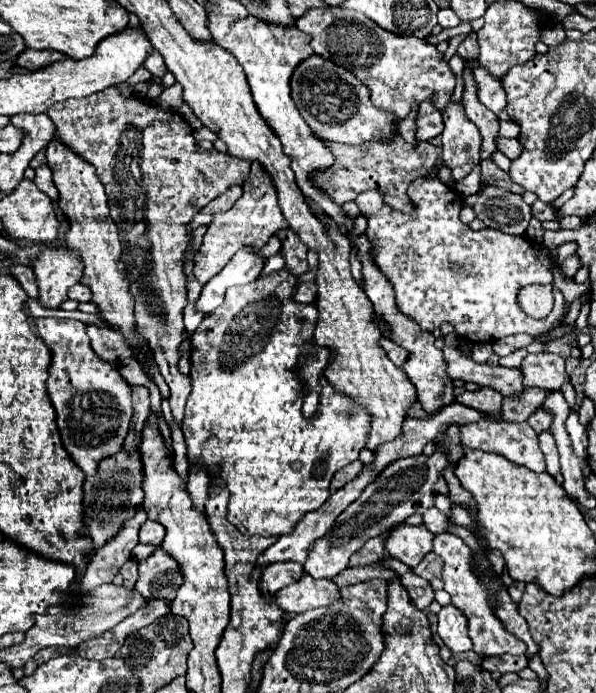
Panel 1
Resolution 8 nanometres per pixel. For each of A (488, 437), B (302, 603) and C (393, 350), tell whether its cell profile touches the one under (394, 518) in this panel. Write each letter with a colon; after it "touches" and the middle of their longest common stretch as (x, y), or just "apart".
A: touches (459, 438)
B: touches (317, 577)
C: apart

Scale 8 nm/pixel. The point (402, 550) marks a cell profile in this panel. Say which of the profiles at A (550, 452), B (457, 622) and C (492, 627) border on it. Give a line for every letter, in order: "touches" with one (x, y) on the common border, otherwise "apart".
A: apart
B: apart
C: touches (432, 542)

